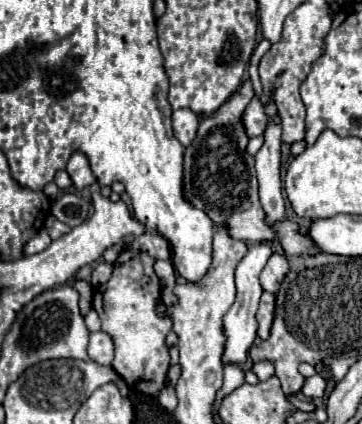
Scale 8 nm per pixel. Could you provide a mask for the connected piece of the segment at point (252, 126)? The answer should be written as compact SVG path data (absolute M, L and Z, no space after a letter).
M253 98L253 104L245 110L245 128L249 128L249 136L261 136L269 124L269 116L261 106L259 98Z

